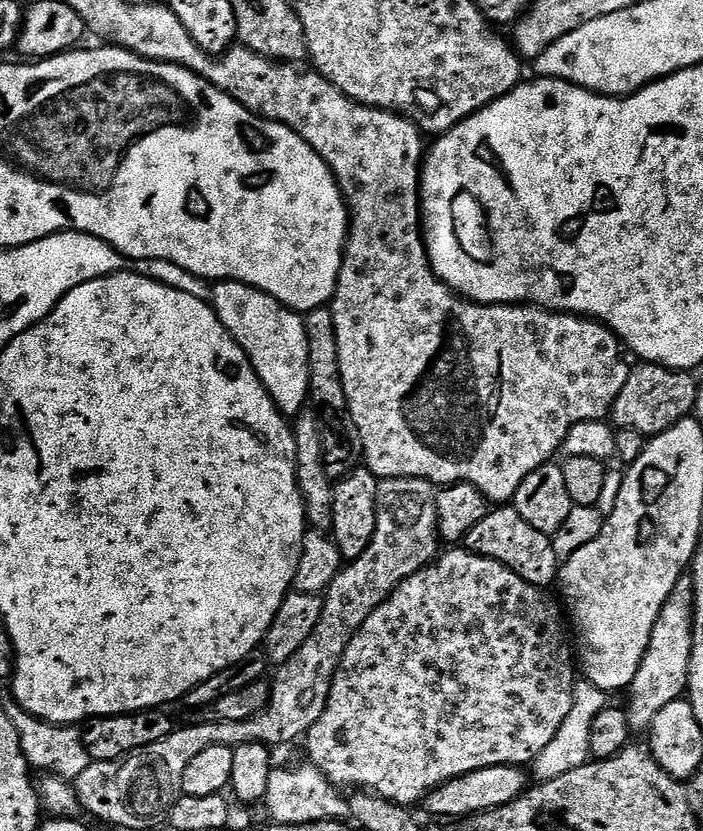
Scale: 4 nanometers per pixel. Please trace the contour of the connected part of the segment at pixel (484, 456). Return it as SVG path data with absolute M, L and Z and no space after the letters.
M184 32L180 36L164 36L164 58L167 64L180 64L192 72L204 77L218 90L222 90L230 98L234 98L242 106L246 106L257 116L265 116L279 124L285 124L295 130L302 139L320 155L336 176L340 184L340 192L348 206L350 227L348 243L344 245L344 261L340 267L340 277L336 283L336 295L330 301L336 331L337 362L340 364L340 381L344 387L344 401L348 404L350 418L360 435L360 445L364 451L363 463L380 480L386 478L426 478L431 484L447 486L450 484L469 484L474 486L493 505L504 506L515 501L518 486L534 470L553 459L555 452L564 447L566 434L574 426L591 420L604 420L611 413L618 394L622 394L622 386L626 386L626 378L630 364L624 361L625 353L622 345L611 328L583 316L567 312L549 312L546 308L525 306L523 304L474 304L470 300L452 291L432 273L432 264L428 260L428 248L424 244L422 231L422 201L420 199L420 170L426 155L426 144L423 144L422 133L409 117L389 112L383 108L368 108L344 96L315 70L303 72L303 67L292 62L269 60L259 56L243 46L233 46L223 56L215 57L203 52L194 42L194 38Z

